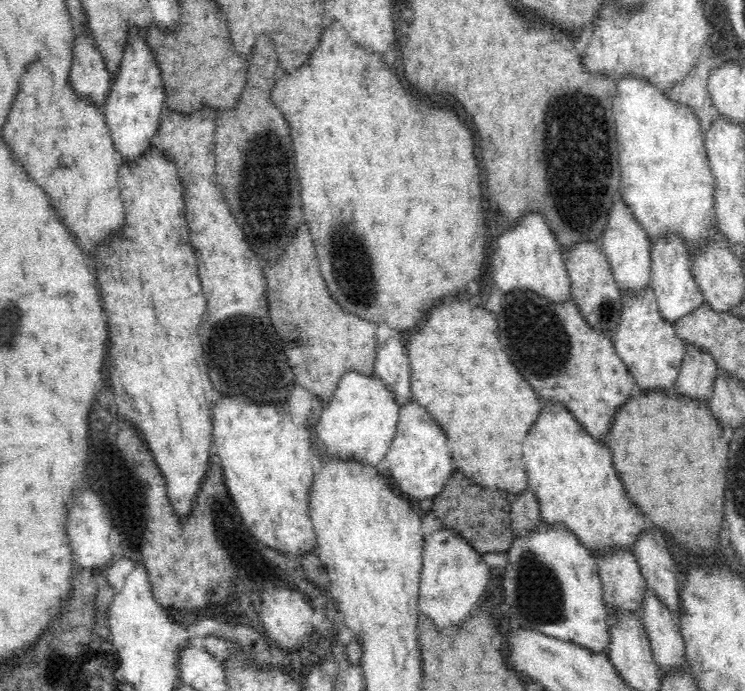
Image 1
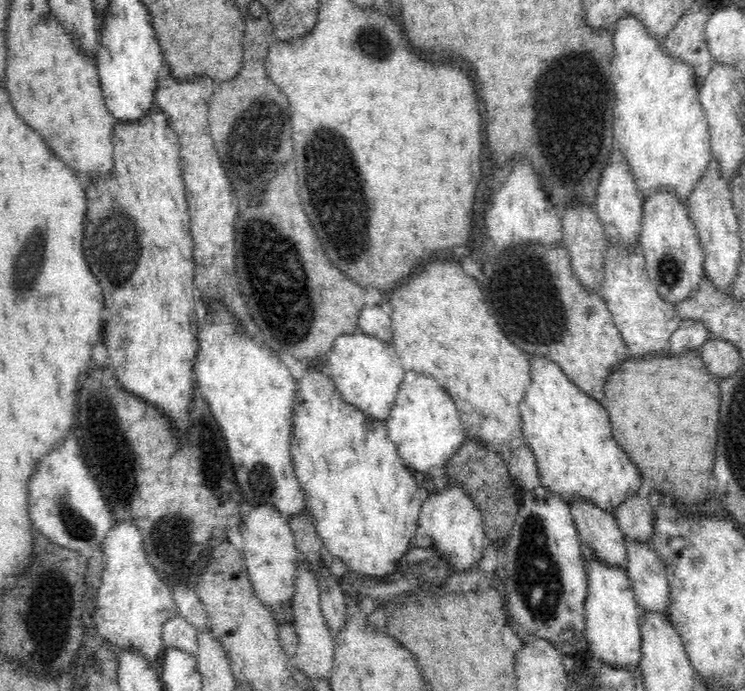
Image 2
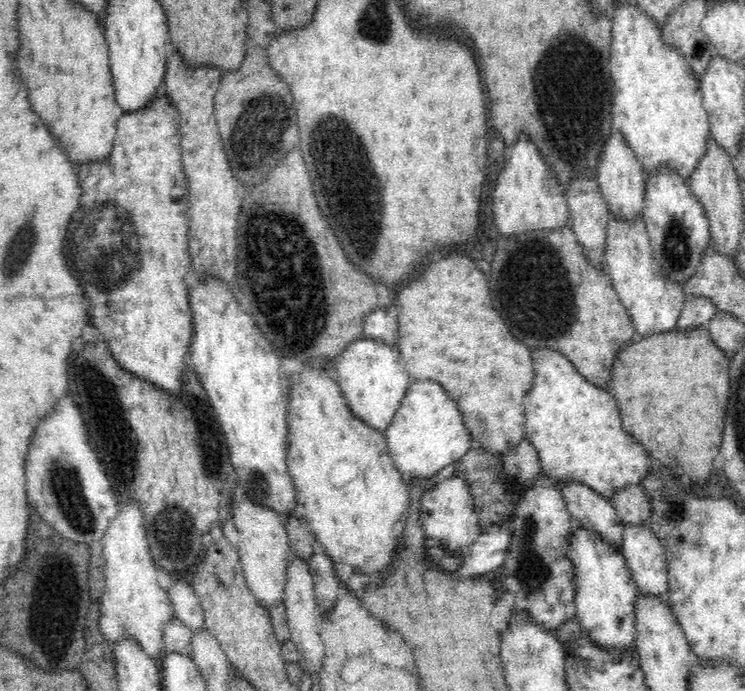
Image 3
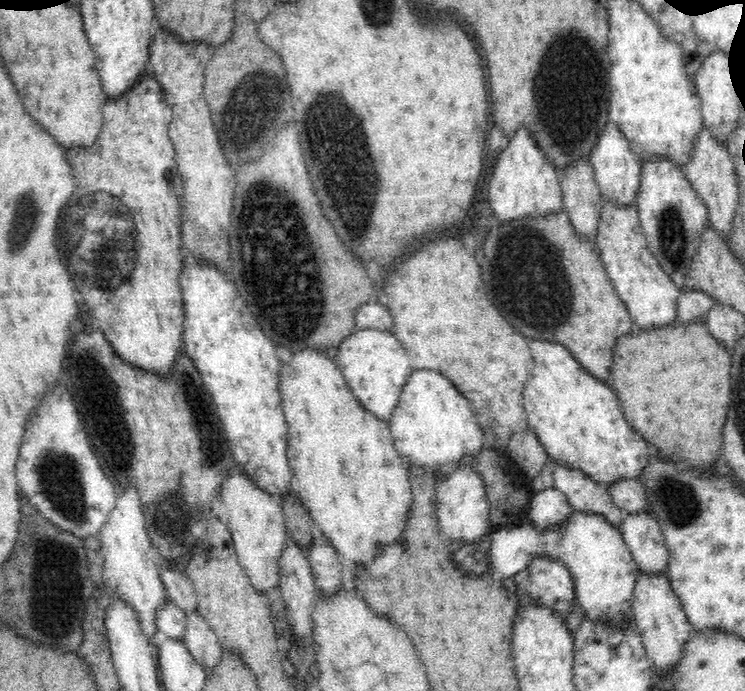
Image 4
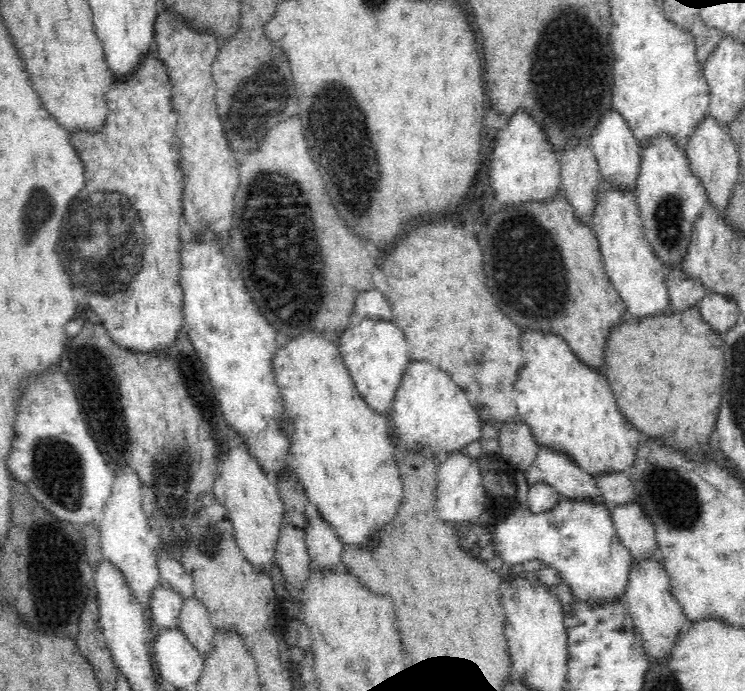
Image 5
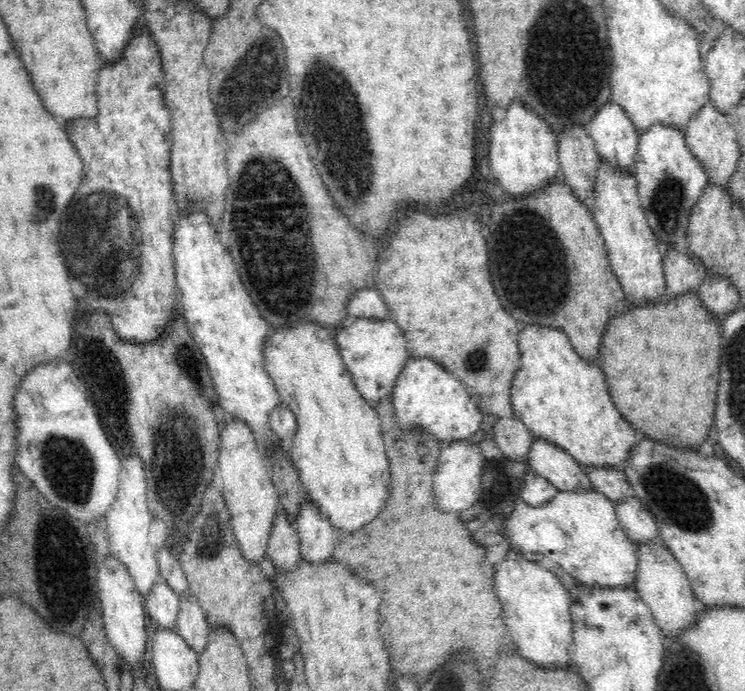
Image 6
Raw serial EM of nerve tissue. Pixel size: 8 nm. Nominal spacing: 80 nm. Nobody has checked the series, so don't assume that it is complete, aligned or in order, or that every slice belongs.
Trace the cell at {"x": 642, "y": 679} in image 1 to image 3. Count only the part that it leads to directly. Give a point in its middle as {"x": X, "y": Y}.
{"x": 604, "y": 592}

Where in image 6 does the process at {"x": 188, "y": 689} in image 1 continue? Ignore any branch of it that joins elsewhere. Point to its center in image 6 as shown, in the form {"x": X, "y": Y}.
{"x": 175, "y": 663}

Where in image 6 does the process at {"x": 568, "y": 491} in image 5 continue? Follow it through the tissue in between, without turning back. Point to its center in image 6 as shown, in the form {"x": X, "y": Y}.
{"x": 552, "y": 461}

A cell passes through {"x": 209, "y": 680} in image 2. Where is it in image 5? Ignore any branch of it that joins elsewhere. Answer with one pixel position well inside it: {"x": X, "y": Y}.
{"x": 194, "y": 620}

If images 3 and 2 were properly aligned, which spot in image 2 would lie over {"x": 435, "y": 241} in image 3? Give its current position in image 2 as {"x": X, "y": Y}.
{"x": 423, "y": 236}

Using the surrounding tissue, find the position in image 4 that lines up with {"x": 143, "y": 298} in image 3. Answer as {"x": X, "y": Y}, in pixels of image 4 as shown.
{"x": 142, "y": 297}

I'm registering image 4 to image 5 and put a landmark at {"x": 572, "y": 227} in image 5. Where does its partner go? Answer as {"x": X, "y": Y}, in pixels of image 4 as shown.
{"x": 572, "y": 229}

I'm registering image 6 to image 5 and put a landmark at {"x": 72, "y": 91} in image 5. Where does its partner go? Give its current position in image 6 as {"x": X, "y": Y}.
{"x": 65, "y": 92}

